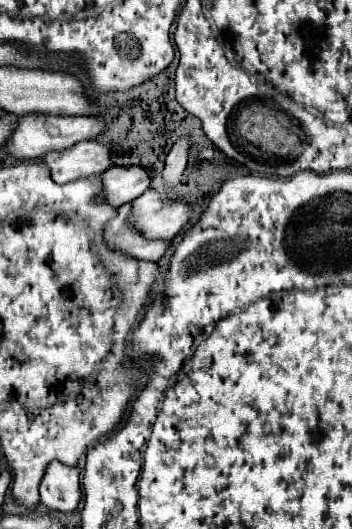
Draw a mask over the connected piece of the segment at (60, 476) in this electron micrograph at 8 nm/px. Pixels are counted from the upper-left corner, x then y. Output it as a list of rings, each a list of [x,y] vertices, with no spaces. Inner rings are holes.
[[[50,463],[40,483],[40,499],[50,511],[74,513],[82,499],[78,469],[62,463]]]

